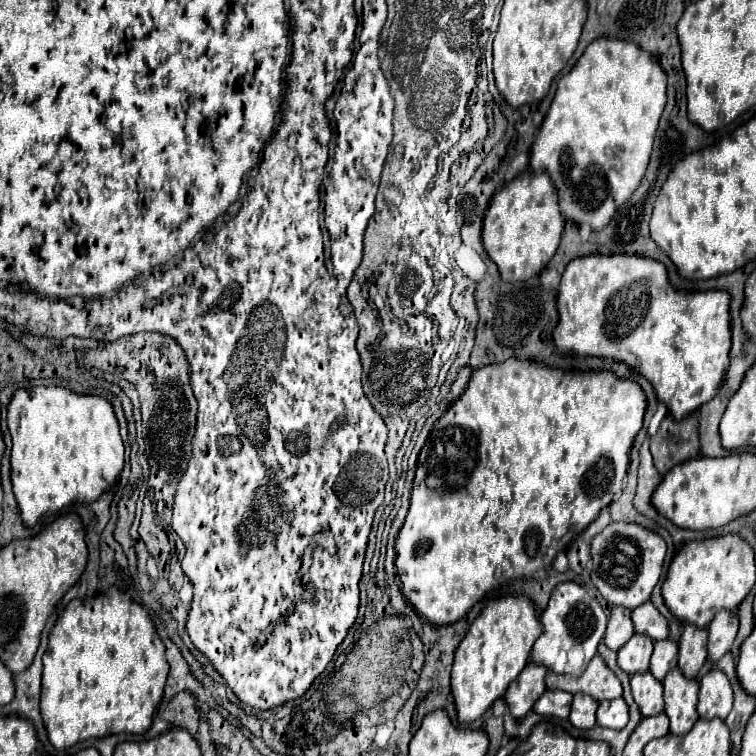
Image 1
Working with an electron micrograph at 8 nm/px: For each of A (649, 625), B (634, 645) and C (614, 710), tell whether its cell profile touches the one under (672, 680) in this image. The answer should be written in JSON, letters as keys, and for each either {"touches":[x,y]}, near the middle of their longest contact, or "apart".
{"A":"apart","B":"apart","C":"apart"}

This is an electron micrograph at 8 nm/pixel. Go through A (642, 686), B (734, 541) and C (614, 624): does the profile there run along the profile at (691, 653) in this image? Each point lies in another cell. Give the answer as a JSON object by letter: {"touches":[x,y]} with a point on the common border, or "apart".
{"A":"apart","B":{"touches":[695,624]},"C":"apart"}

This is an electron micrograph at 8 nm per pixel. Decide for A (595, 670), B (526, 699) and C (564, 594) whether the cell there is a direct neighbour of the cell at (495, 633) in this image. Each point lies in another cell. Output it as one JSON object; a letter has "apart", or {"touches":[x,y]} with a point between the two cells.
{"A":"apart","B":{"touches":[514,679]},"C":{"touches":[537,637]}}

